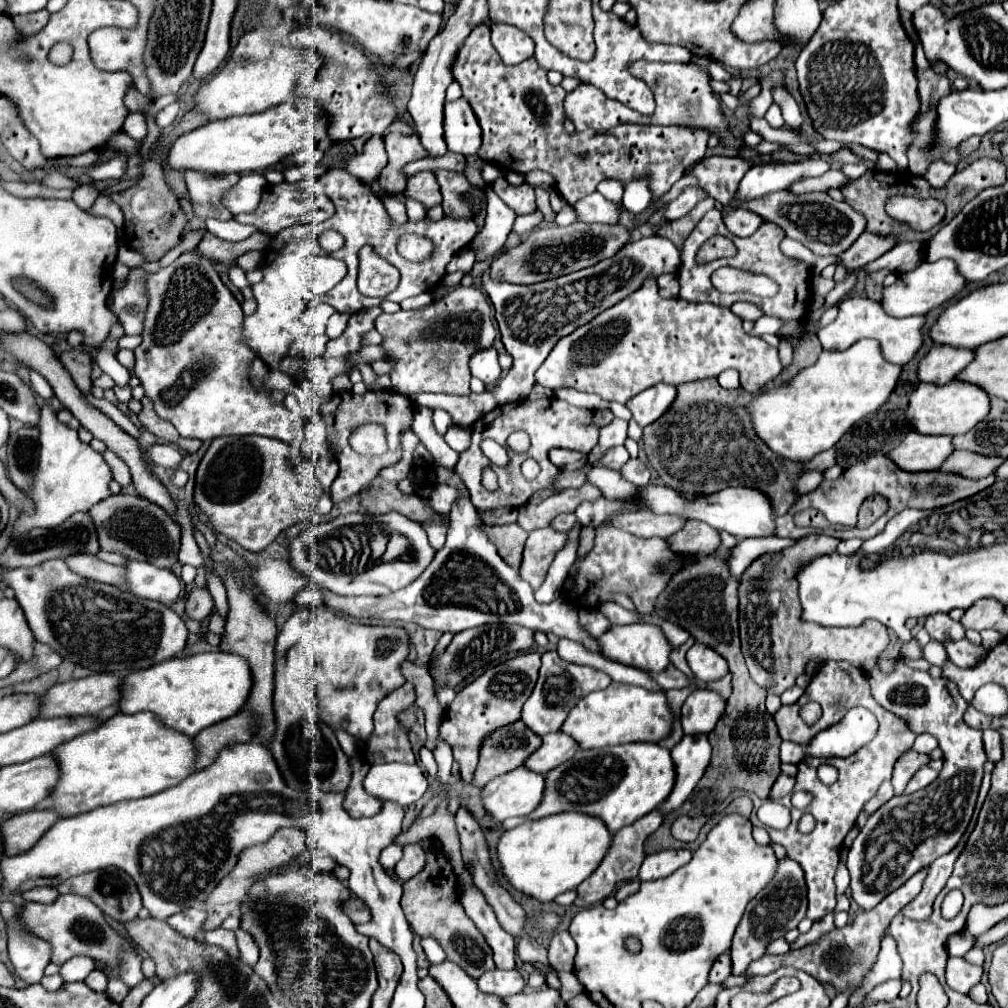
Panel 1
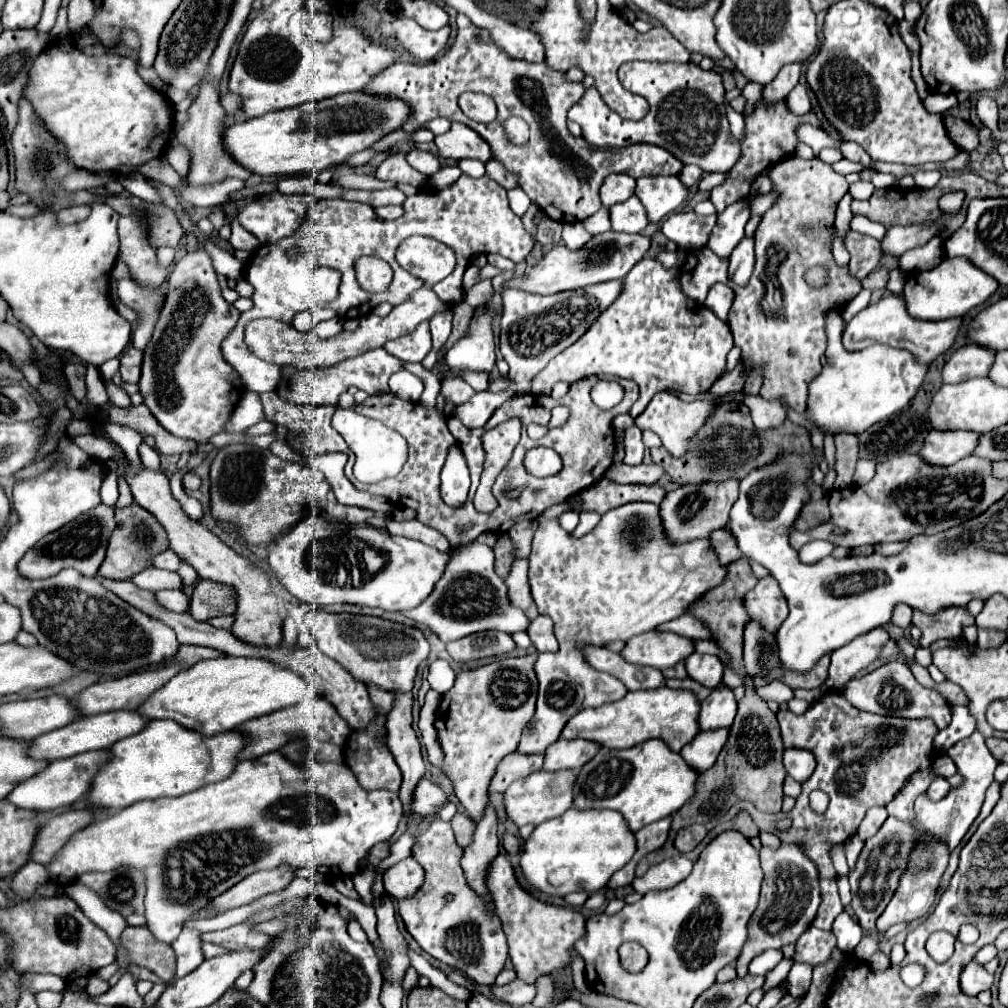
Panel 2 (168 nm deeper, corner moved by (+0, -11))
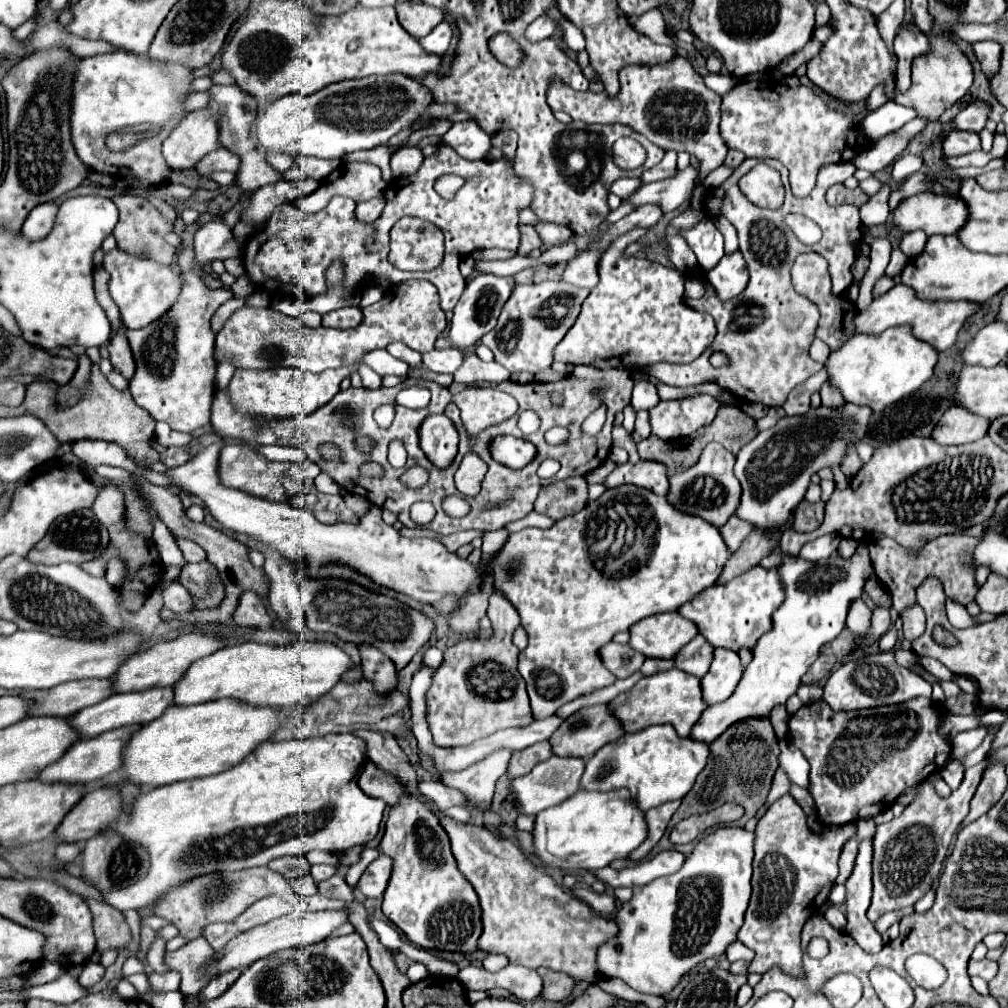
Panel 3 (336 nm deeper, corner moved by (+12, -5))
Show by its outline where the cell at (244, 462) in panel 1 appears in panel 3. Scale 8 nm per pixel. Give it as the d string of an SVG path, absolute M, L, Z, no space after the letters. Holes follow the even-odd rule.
M225 445L225 447L221 449L221 455L219 455L219 477L221 477L221 481L223 481L225 487L241 489L241 491L253 493L253 495L257 495L257 497L267 497L267 495L271 495L277 487L281 487L283 491L287 491L287 497L267 497L267 499L271 499L271 501L287 501L289 497L297 495L297 493L303 489L303 481L305 481L305 477L303 477L303 473L301 473L301 467L299 467L297 463L275 463L275 461L269 461L269 459L265 459L261 453L253 451L253 449L247 447L247 445Z

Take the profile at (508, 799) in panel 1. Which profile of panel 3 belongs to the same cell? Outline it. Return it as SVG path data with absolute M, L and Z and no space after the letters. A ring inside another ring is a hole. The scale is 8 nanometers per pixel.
M551 757L539 765L533 767L531 773L515 779L511 783L511 789L515 793L515 801L519 807L519 813L525 815L537 815L547 807L559 805L561 801L569 799L575 791L579 791L579 777L583 775L583 759L575 759L575 757Z

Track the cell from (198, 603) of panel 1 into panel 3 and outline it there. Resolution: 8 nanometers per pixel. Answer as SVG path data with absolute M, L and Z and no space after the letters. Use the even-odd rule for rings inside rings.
M209 561L187 563L181 569L179 583L193 595L197 609L217 607L225 597L225 587L219 579L219 573Z

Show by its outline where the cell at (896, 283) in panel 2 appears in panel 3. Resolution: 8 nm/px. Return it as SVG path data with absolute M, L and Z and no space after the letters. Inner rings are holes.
M895 247L893 253L891 253L891 261L889 261L889 265L887 265L887 275L889 275L889 277L897 277L897 275L903 271L905 263L907 263L907 257Z

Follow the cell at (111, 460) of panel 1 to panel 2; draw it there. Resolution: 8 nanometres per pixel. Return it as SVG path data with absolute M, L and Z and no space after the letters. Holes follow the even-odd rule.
M121 475L117 477L117 481L119 481L119 501L117 501L117 505L115 505L115 507L127 507L127 505L131 505L131 503L133 503L131 489L129 489L129 485L125 483L125 479L123 479Z

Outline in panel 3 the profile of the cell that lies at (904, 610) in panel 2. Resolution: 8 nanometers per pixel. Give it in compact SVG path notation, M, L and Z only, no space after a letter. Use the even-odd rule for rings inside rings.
M871 577L871 579L867 579L867 583L865 583L865 593L875 601L875 603L879 603L879 605L883 605L883 607L891 607L891 597L889 597L889 593L881 587L881 583L875 579L875 577Z

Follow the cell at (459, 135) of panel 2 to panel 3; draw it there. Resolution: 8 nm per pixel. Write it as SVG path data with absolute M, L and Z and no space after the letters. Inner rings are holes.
M475 121L453 123L443 141L465 159L483 159L491 149L491 137Z

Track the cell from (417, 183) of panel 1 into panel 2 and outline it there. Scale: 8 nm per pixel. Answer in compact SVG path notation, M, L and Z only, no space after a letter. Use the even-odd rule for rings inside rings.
M411 149L411 151L407 153L407 161L409 161L409 165L411 165L413 169L417 169L419 173L423 173L423 175L427 175L427 177L435 175L435 173L441 169L439 159L437 159L435 155L431 155L431 153L427 153L427 151L419 151L419 149Z

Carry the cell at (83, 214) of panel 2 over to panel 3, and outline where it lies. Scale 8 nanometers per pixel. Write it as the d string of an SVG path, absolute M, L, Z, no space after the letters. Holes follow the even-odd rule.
M43 203L43 205L37 205L25 219L23 227L21 227L21 233L27 241L37 241L37 239L43 239L49 235L51 227L53 227L53 221L55 221L55 215L57 215L57 205L53 203Z

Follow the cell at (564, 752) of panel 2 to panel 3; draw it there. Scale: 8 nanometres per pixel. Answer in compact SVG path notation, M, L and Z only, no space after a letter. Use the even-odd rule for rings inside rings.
M601 703L601 705L583 707L577 713L573 713L571 717L567 717L559 725L559 729L551 735L549 743L551 743L555 755L587 759L587 757L593 757L597 753L597 749L601 749L603 745L619 739L619 735L625 735L625 729L623 729L621 721L615 719L615 715L611 713L611 705L609 703Z

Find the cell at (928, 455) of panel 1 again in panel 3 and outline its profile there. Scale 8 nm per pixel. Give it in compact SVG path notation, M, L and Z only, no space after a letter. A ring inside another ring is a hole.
M959 405L951 407L939 421L937 429L933 431L933 439L941 445L963 445L973 443L987 435L991 421L963 409Z

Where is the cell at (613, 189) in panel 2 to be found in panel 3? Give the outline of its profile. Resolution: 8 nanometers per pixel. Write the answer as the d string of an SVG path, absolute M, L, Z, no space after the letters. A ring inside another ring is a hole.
M623 177L623 179L617 179L617 181L611 185L611 193L615 193L619 199L627 199L627 197L631 197L631 191L635 191L639 185L641 185L639 179Z

